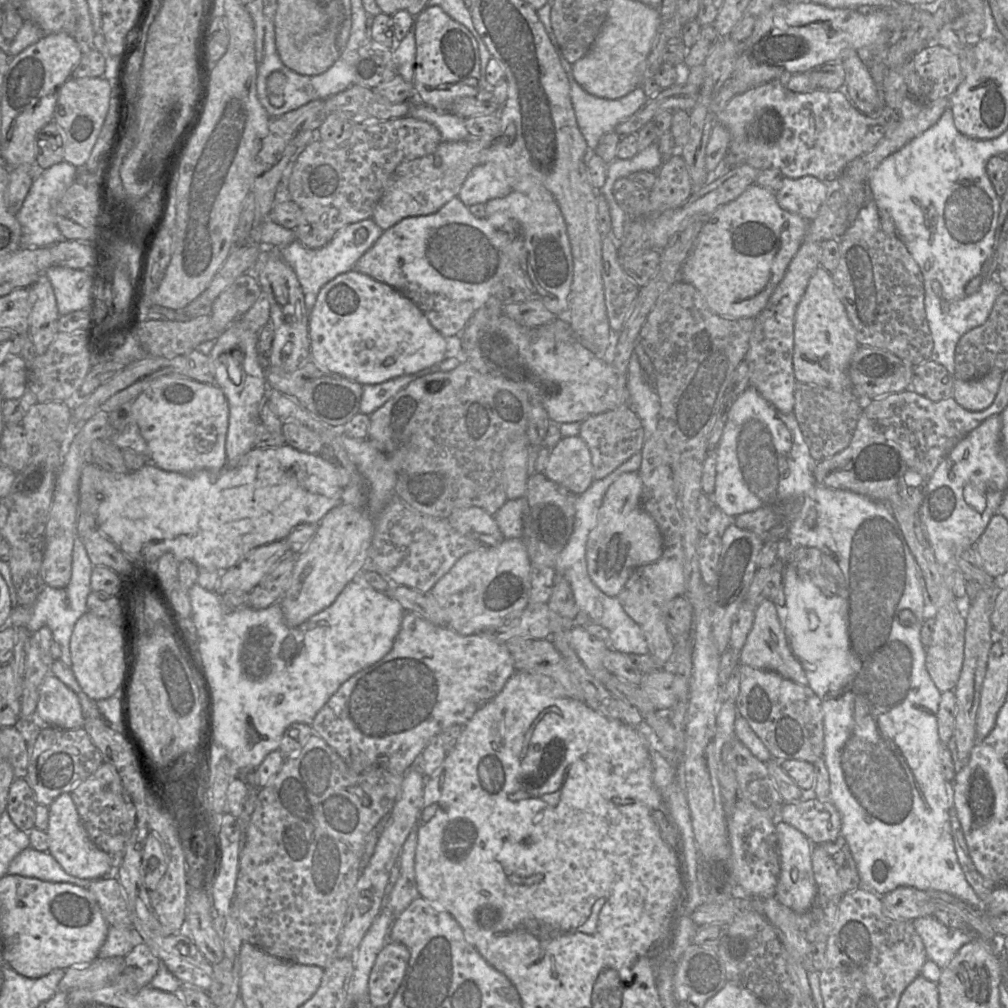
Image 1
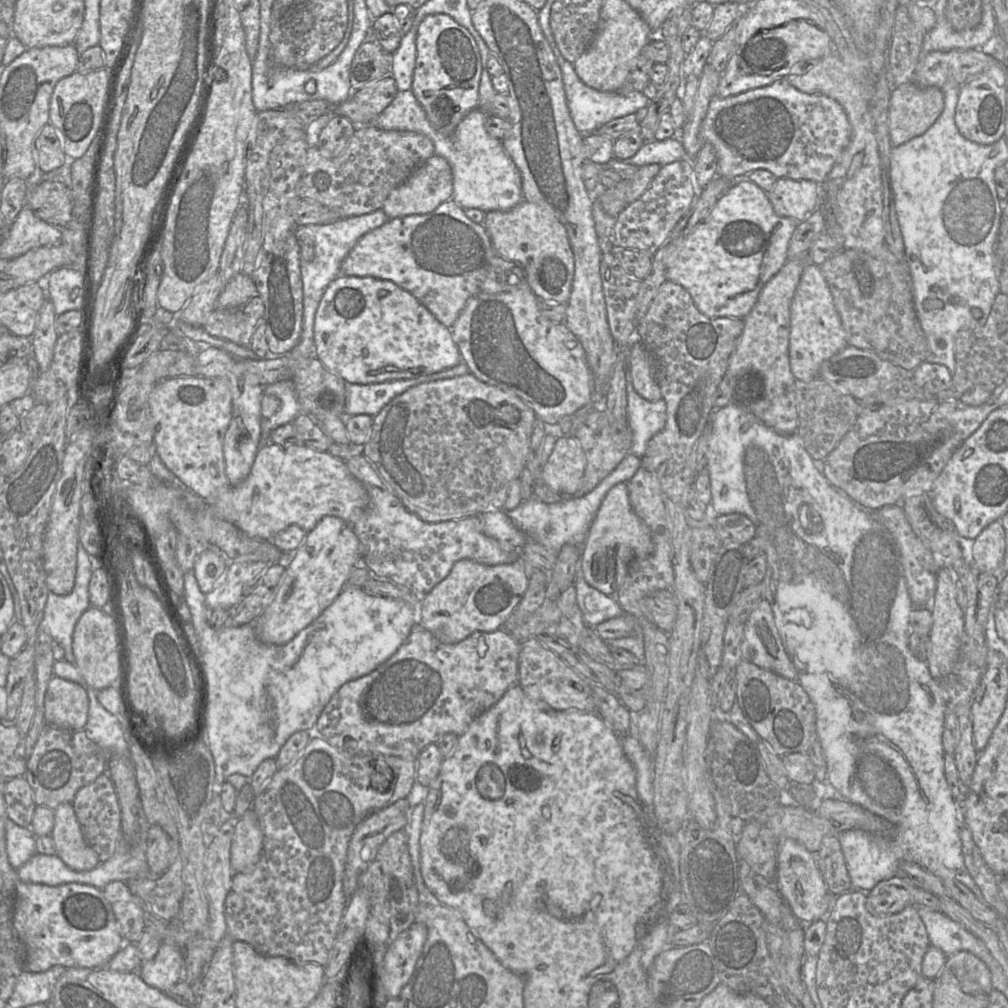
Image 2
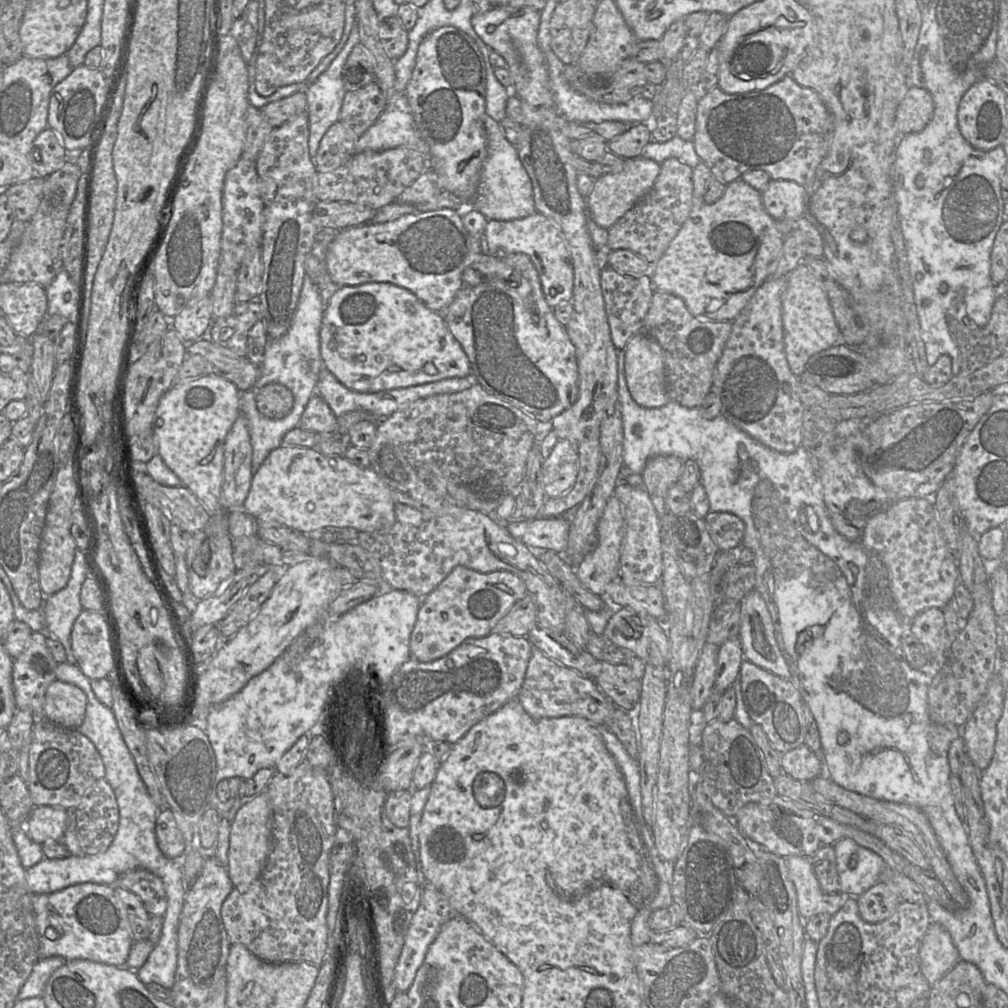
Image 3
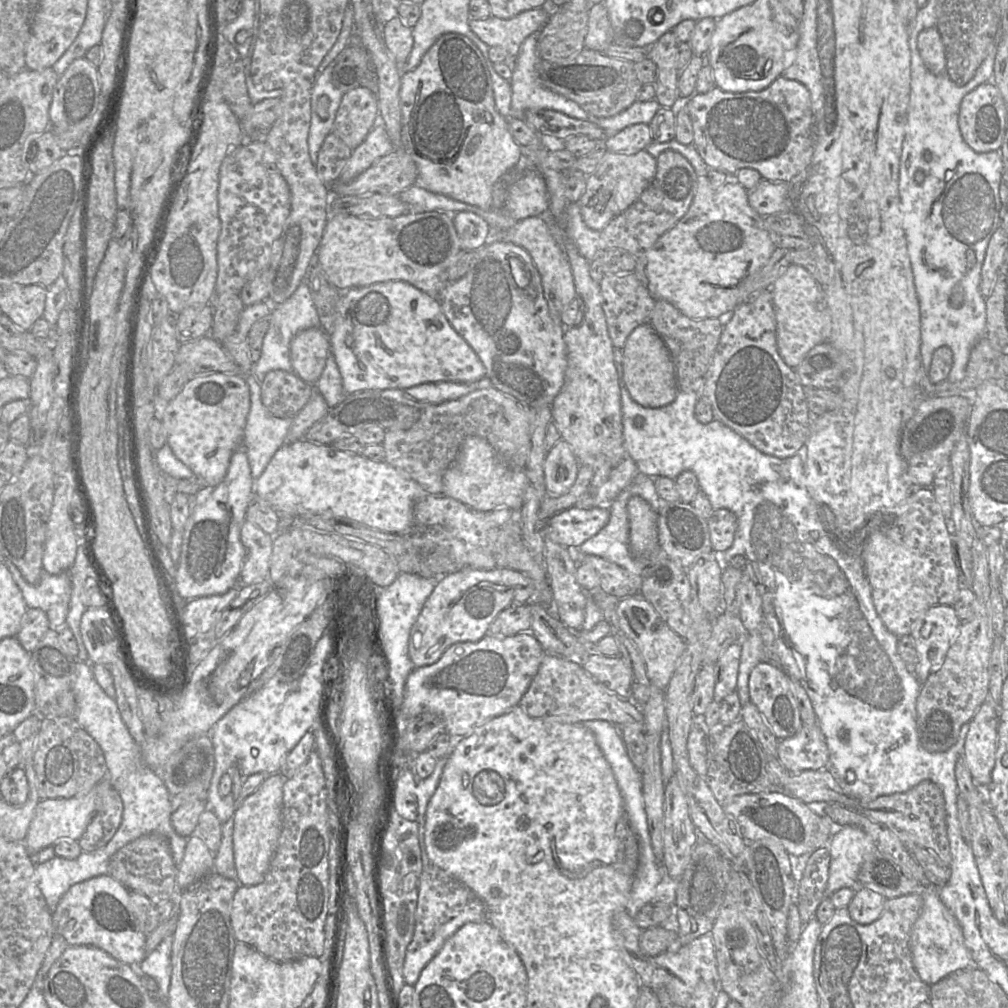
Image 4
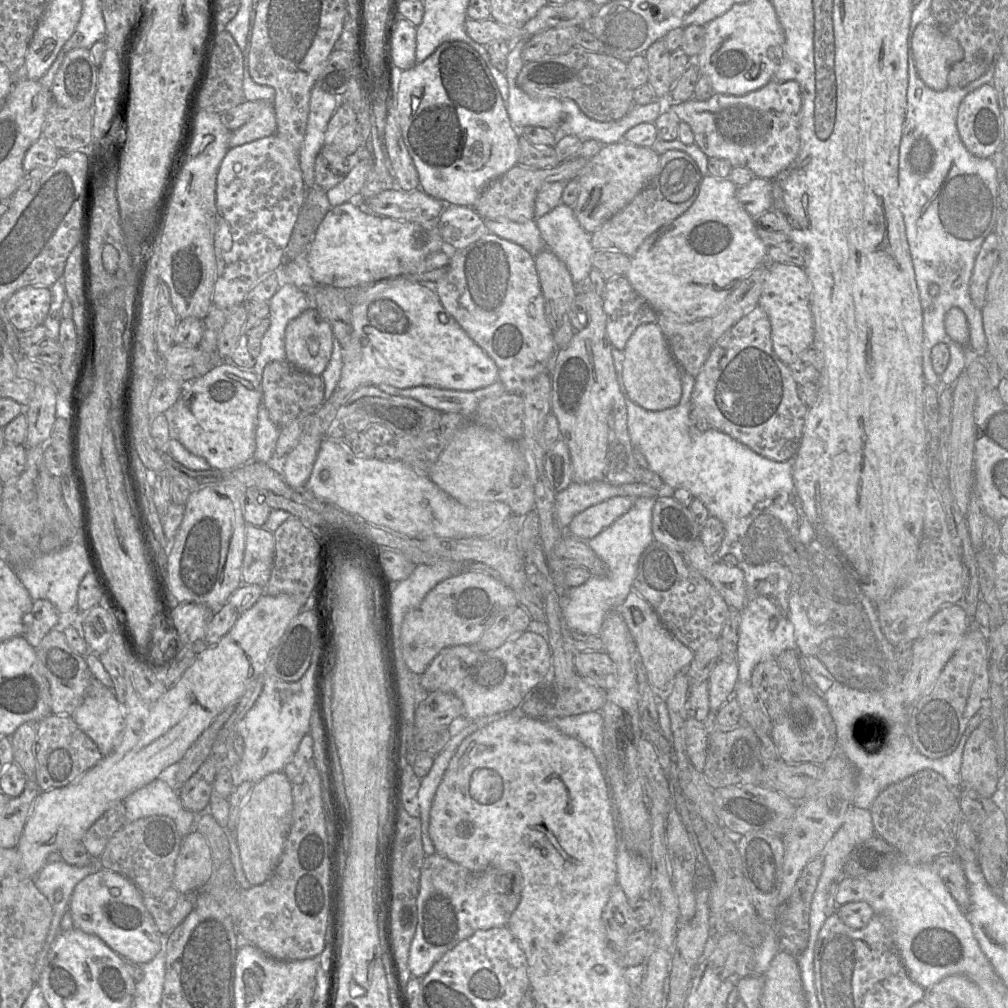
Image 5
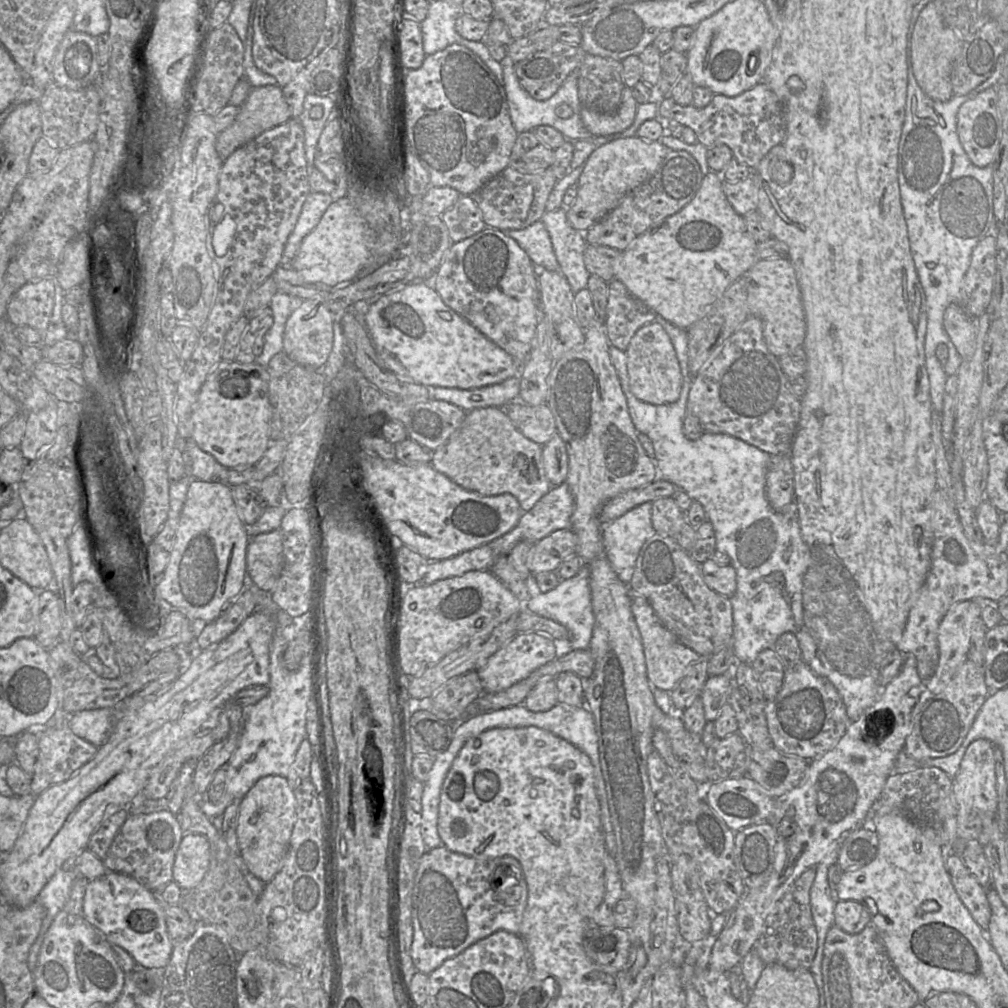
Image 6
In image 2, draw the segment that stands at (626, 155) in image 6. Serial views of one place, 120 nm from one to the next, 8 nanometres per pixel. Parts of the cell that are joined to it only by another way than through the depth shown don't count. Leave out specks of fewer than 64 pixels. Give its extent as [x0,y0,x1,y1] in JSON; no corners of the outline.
[593,165,661,217]

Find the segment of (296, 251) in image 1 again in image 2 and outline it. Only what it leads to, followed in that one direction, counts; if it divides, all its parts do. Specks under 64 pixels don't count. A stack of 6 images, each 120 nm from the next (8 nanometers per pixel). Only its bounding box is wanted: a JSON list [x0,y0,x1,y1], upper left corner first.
[289,209,389,357]

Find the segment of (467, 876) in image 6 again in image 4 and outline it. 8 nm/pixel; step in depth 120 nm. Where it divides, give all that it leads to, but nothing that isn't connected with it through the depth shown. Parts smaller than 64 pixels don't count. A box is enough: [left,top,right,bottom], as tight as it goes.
[403,864,487,985]

